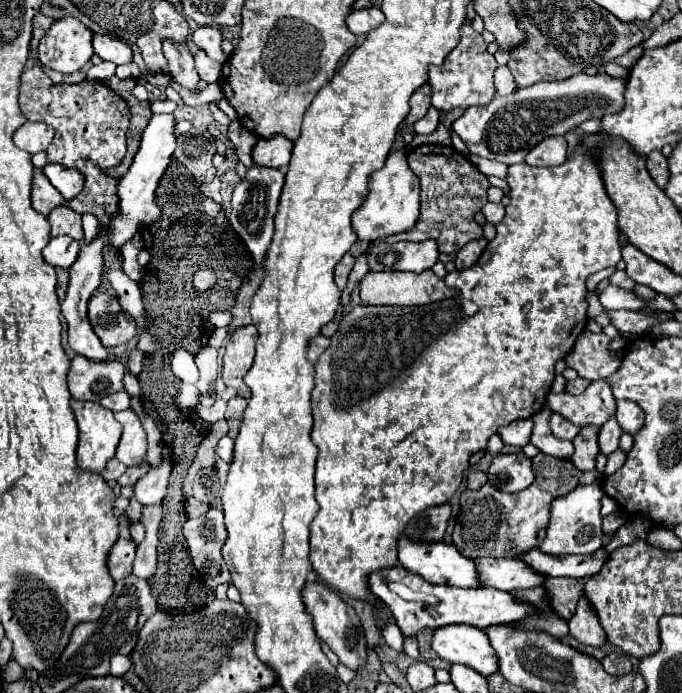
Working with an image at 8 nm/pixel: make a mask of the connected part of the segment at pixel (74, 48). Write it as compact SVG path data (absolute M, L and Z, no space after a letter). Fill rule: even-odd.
M78 18L56 20L40 40L40 60L44 66L70 74L80 70L94 56L94 32Z

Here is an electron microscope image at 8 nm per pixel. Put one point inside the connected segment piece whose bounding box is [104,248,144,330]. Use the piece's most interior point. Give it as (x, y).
(129, 296)

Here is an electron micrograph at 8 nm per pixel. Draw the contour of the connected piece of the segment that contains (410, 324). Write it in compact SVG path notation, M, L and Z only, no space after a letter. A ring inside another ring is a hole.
M578 144L570 158L554 168L528 168L526 164L516 164L508 168L506 182L510 186L512 202L506 206L504 220L496 226L496 238L488 242L486 250L478 258L478 262L466 270L454 270L446 274L446 286L458 288L454 298L434 302L430 306L420 308L374 308L374 306L354 306L348 314L342 316L338 332L330 338L330 348L320 356L316 368L316 386L312 390L312 442L320 448L320 456L316 462L316 500L320 504L320 514L316 514L312 522L310 536L310 562L316 570L320 582L332 588L338 594L350 596L360 602L370 602L368 578L372 572L394 568L398 562L398 540L406 528L406 524L418 516L428 506L446 504L462 482L462 474L470 467L470 456L486 450L488 438L498 434L500 428L512 424L520 418L530 418L540 412L540 400L546 404L550 384L554 380L554 366L558 358L566 358L576 342L576 338L586 328L586 312L588 312L588 288L586 278L598 270L616 266L620 256L620 230L618 230L618 210L608 200L606 186L602 182L602 172L598 170L598 144L586 146Z

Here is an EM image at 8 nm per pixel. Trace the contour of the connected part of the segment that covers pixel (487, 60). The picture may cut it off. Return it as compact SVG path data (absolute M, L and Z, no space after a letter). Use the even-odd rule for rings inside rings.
M464 20L460 28L460 42L458 46L446 56L442 66L430 66L428 70L428 84L432 88L432 106L440 112L448 112L452 108L466 110L474 104L488 104L494 94L494 70L496 70L496 58L486 50L484 38L472 28L470 20Z

